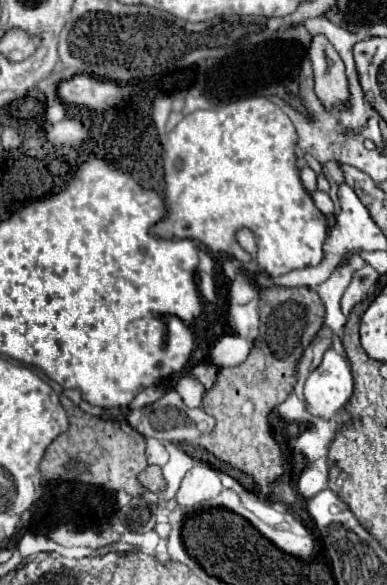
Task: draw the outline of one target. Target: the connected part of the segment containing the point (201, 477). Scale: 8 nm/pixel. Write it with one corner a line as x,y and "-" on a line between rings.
198,462
182,480
182,486
176,494
178,508
188,508
194,504
200,504
204,500
210,500
222,492
220,484
220,472
210,468
204,462

